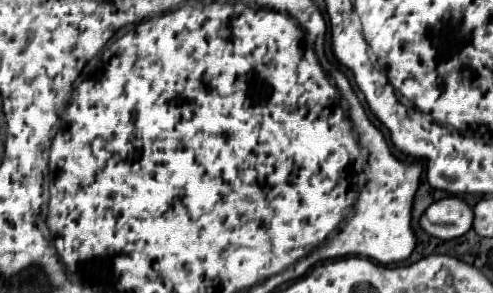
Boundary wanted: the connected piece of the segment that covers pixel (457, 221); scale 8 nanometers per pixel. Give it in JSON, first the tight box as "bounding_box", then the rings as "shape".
{"bounding_box":[420,197,474,239],"shape":[[[446,197],[432,203],[420,219],[426,233],[438,239],[456,239],[472,229],[474,209],[460,197]]]}

